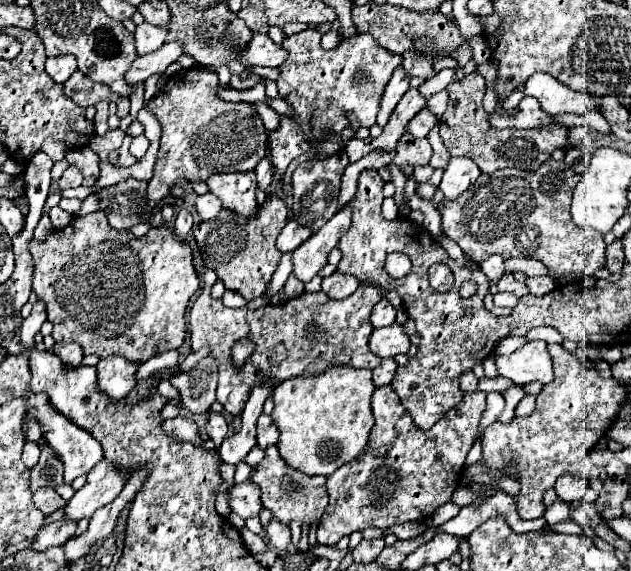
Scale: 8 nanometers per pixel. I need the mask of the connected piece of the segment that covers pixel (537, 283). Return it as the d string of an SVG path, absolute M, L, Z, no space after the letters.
M540 275L540 277L528 277L528 279L526 279L526 287L528 287L530 295L540 297L540 295L550 293L556 285L554 285L554 279L552 279L552 277Z

